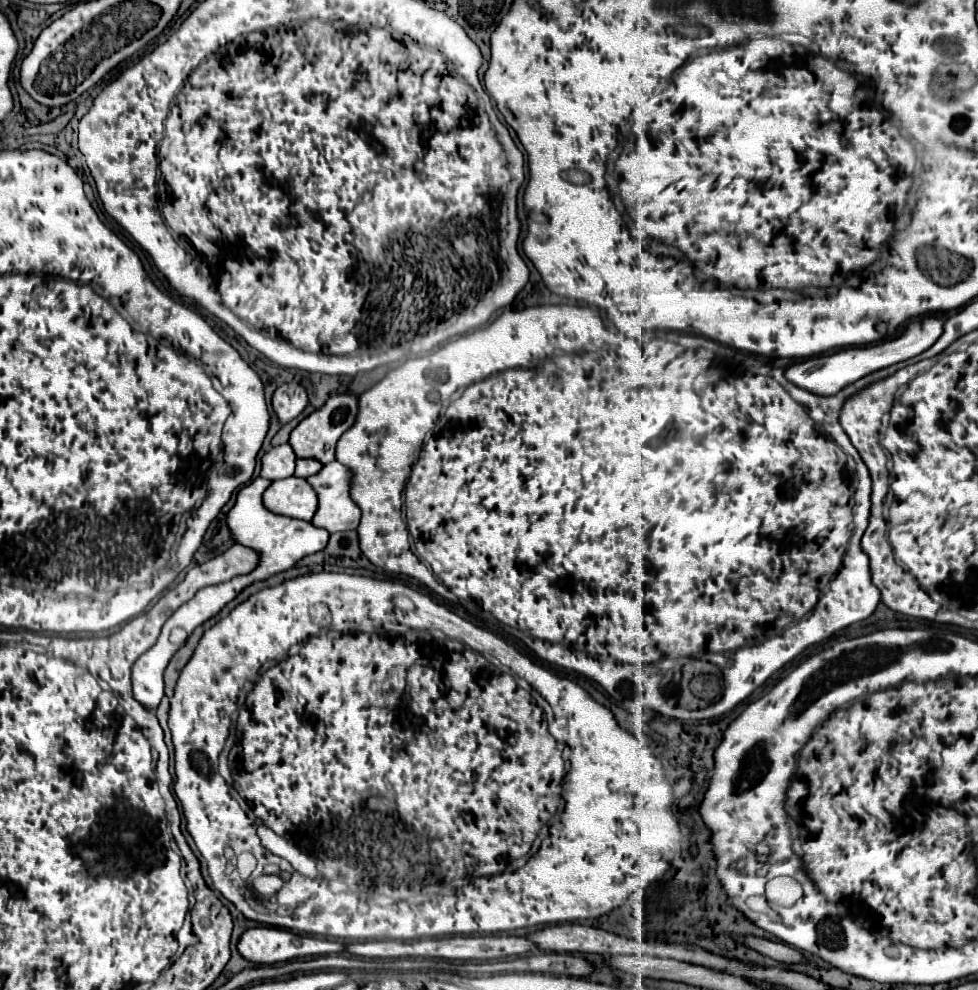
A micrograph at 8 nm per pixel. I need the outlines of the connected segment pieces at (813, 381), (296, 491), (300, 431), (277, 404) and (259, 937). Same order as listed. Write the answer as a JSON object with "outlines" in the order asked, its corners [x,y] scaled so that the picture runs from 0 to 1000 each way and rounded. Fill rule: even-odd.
{"outlines":[[[[946,320],[946,322],[940,322],[940,324],[931,324],[923,338],[921,340],[915,340],[911,344],[905,344],[901,348],[893,348],[889,353],[884,351],[872,351],[872,353],[860,353],[860,355],[854,355],[850,359],[839,359],[839,361],[829,361],[829,363],[823,363],[823,365],[817,365],[817,367],[811,367],[805,375],[803,375],[803,381],[819,391],[819,393],[827,393],[829,397],[835,397],[835,399],[852,399],[856,395],[860,395],[864,389],[897,375],[897,373],[903,373],[903,371],[909,371],[909,369],[915,369],[919,365],[925,365],[925,363],[931,363],[940,357],[944,357],[946,353],[950,353],[964,336],[964,328],[966,328],[966,322],[962,320]]],[[[296,482],[277,488],[269,498],[269,508],[279,518],[318,526],[326,506],[322,494],[314,488],[314,484]]],[[[349,397],[349,399],[340,399],[334,403],[334,407],[328,413],[322,413],[316,421],[312,421],[300,435],[298,435],[298,452],[304,458],[304,462],[316,462],[316,464],[324,464],[330,470],[338,468],[343,464],[343,449],[347,445],[347,441],[363,427],[365,423],[365,415],[367,415],[367,407],[365,407],[365,399],[359,397]]],[[[289,387],[279,397],[279,413],[287,427],[296,427],[314,411],[314,395],[306,387]]],[[[261,936],[261,938],[253,938],[246,944],[246,948],[242,953],[242,959],[253,971],[259,971],[261,975],[279,975],[279,973],[291,973],[291,971],[298,971],[298,969],[306,969],[306,967],[324,967],[324,965],[351,963],[355,959],[355,955],[347,953],[347,951],[304,944],[300,940],[283,938],[283,936]]]]}

